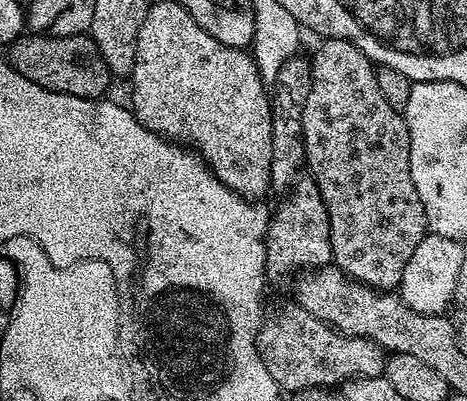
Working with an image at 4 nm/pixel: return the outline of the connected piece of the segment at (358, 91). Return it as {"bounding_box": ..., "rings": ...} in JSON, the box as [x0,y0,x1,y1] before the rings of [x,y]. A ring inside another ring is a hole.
{"bounding_box":[303,38,429,290],"rings":[[[330,38],[322,41],[323,45],[316,50],[311,61],[311,85],[309,86],[309,98],[305,98],[305,114],[303,115],[303,137],[305,138],[305,161],[306,171],[309,173],[315,185],[321,190],[321,198],[325,202],[325,210],[329,210],[329,230],[331,231],[331,255],[334,267],[340,268],[342,272],[351,279],[361,282],[370,288],[380,290],[398,289],[401,278],[405,274],[405,266],[409,263],[409,257],[417,245],[428,235],[429,229],[425,218],[425,206],[421,206],[420,194],[413,185],[412,168],[409,166],[409,130],[404,113],[393,110],[389,102],[381,94],[377,86],[376,65],[365,55],[356,44],[350,40],[332,40]]]}

